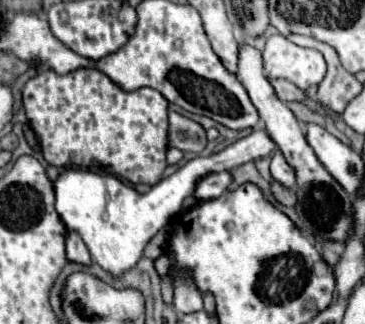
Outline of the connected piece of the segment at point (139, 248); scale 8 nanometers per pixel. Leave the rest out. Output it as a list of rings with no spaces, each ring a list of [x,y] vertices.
[[[255,129],[251,135],[235,141],[233,145],[225,147],[215,155],[197,157],[185,163],[173,175],[153,185],[147,193],[137,193],[133,187],[125,185],[115,175],[99,175],[83,169],[65,169],[53,183],[55,211],[59,213],[67,229],[81,235],[91,257],[109,273],[119,275],[131,269],[141,259],[145,245],[179,213],[183,199],[193,195],[201,177],[207,177],[209,173],[237,169],[247,161],[271,155],[273,149],[275,145],[269,135],[263,129]]]

